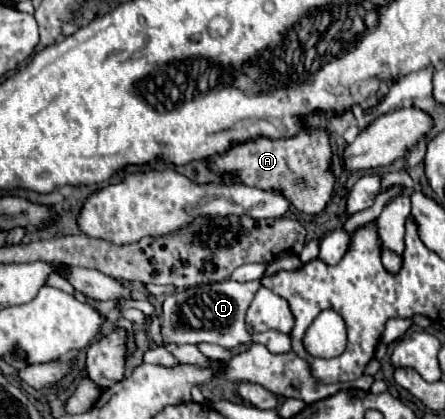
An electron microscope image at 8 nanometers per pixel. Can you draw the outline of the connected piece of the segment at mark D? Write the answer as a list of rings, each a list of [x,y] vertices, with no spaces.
[[[225,279],[211,285],[199,285],[185,291],[177,291],[173,295],[167,295],[161,309],[161,335],[165,343],[215,343],[225,349],[235,349],[239,345],[257,341],[265,345],[271,353],[287,353],[291,351],[291,339],[285,333],[269,331],[269,333],[249,333],[245,323],[247,307],[253,301],[253,295],[259,291],[261,281],[249,281],[249,283],[237,283],[233,279]]]

